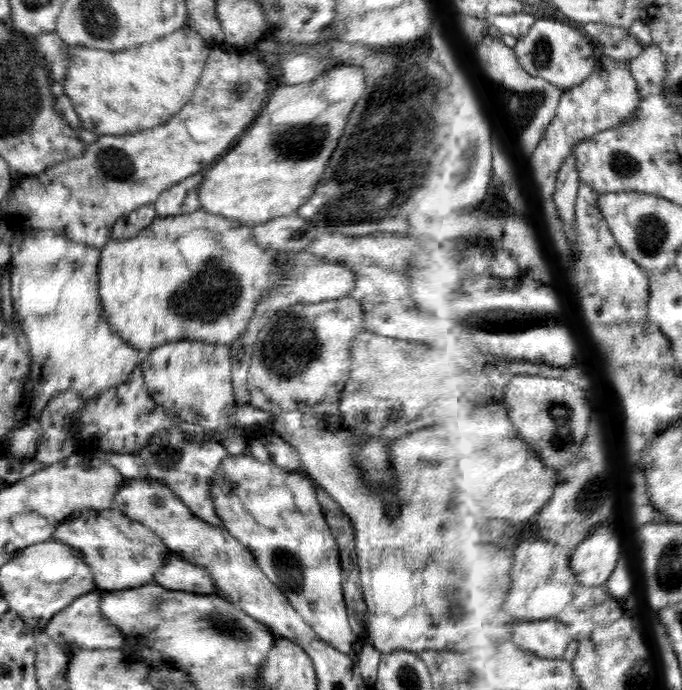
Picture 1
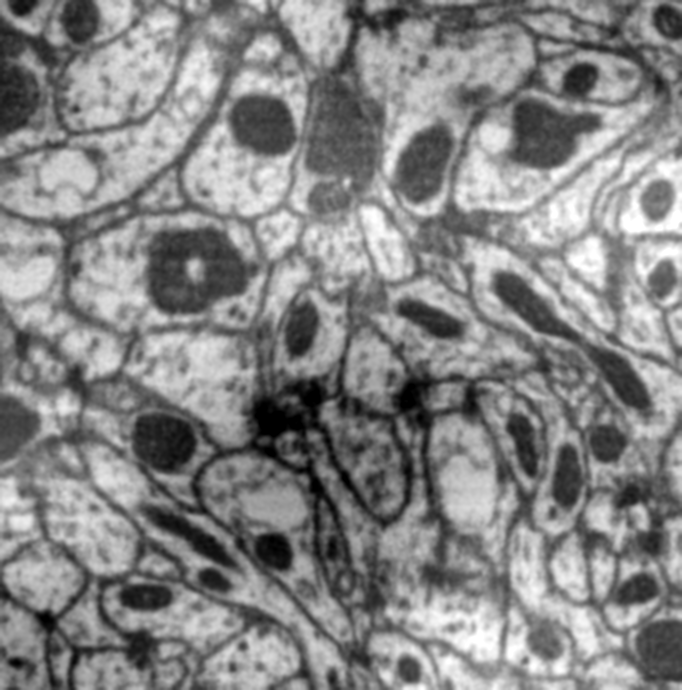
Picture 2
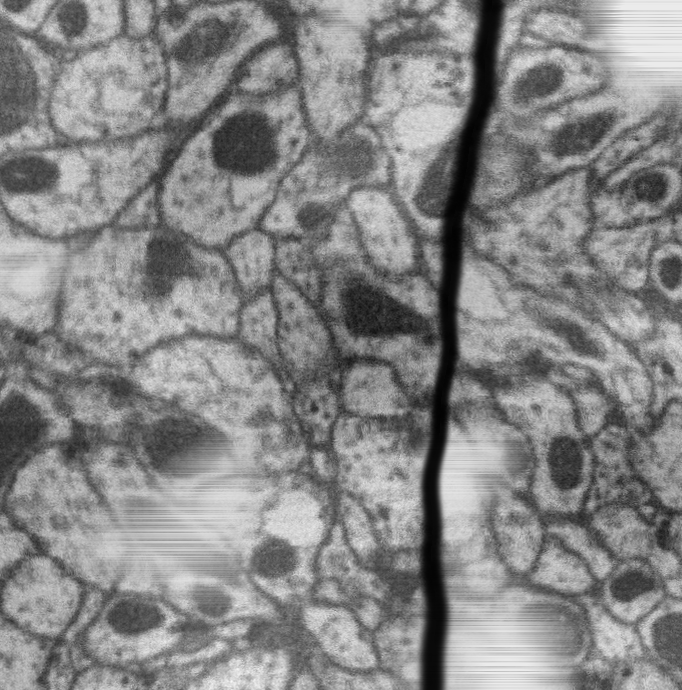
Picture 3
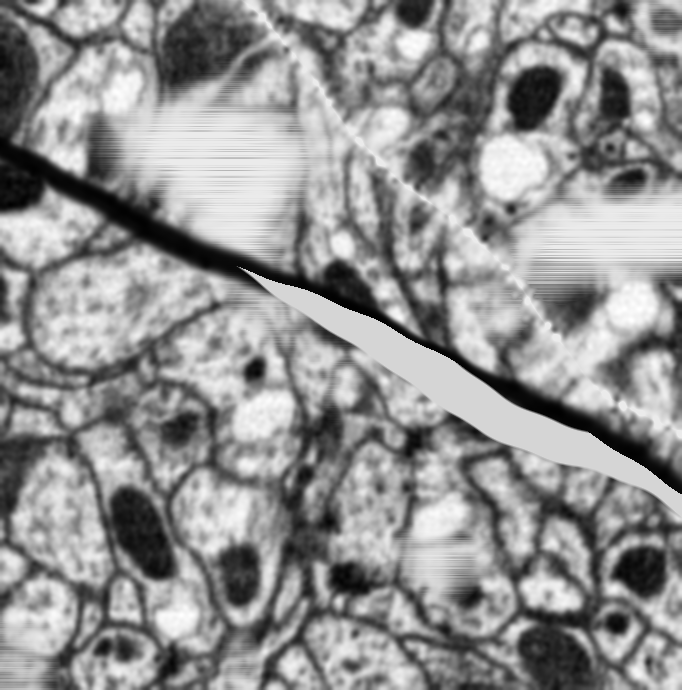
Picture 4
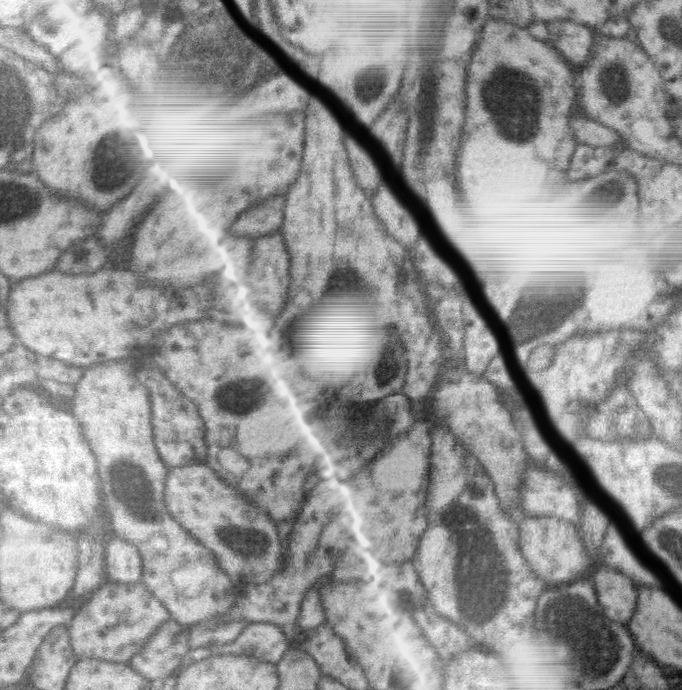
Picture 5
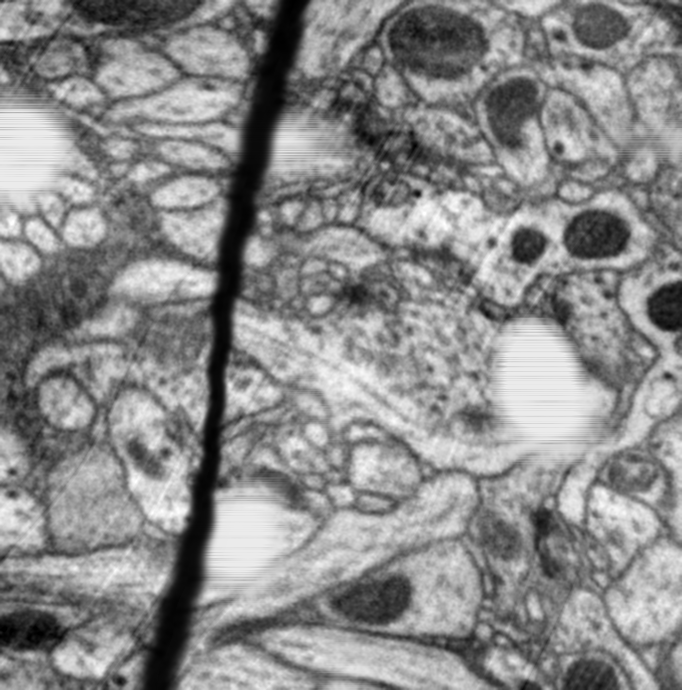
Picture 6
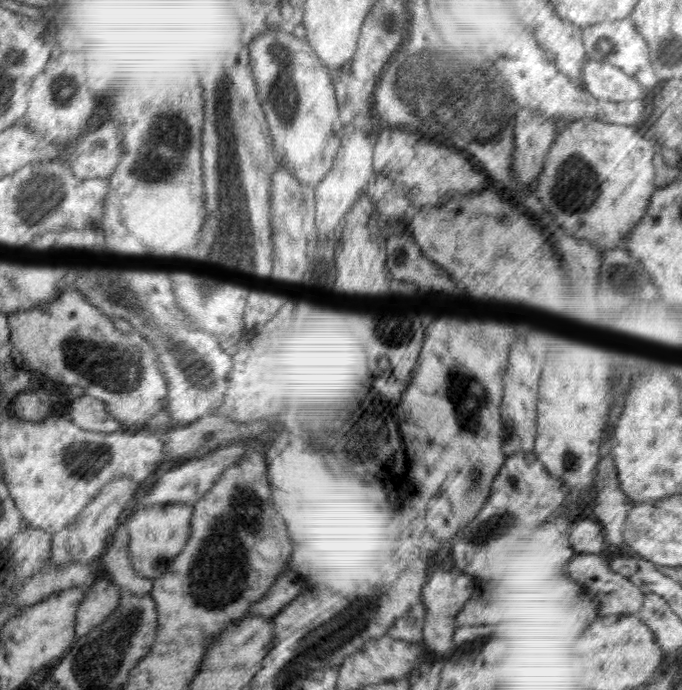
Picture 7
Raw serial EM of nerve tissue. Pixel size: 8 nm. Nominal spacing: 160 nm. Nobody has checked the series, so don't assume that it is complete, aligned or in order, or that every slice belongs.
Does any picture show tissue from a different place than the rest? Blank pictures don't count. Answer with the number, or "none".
6

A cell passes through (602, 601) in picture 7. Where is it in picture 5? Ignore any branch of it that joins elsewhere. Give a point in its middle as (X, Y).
(117, 619)

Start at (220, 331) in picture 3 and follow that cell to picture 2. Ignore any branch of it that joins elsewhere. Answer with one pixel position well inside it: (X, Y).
(149, 269)

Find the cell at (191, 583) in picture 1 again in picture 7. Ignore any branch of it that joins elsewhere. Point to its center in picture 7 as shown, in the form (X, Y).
(586, 540)

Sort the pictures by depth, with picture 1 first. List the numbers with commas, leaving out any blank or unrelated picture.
1, 2, 3, 4, 5, 7

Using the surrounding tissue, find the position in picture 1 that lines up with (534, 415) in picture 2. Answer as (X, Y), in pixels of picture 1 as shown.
(574, 407)

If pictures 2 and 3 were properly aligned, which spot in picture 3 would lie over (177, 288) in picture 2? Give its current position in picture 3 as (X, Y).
(173, 301)

